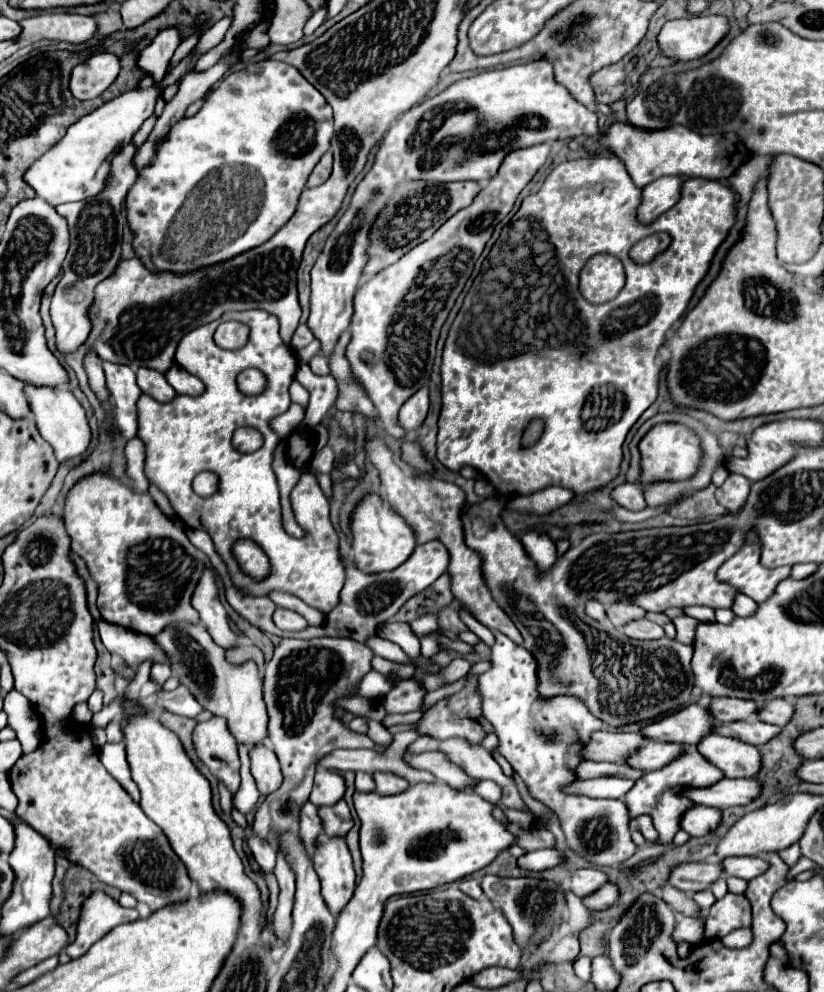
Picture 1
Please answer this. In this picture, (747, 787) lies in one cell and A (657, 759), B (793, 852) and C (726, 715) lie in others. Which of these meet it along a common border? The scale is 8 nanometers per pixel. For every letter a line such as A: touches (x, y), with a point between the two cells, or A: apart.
A: apart
B: apart
C: apart

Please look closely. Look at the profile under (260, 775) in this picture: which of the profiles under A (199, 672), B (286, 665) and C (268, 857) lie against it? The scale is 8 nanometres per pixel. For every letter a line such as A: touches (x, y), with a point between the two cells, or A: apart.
A: touches (257, 743)
B: touches (280, 768)
C: apart

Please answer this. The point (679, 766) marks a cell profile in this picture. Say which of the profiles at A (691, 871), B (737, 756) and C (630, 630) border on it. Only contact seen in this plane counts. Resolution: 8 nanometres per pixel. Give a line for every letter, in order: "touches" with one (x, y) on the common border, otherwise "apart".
A: apart
B: touches (710, 761)
C: apart

